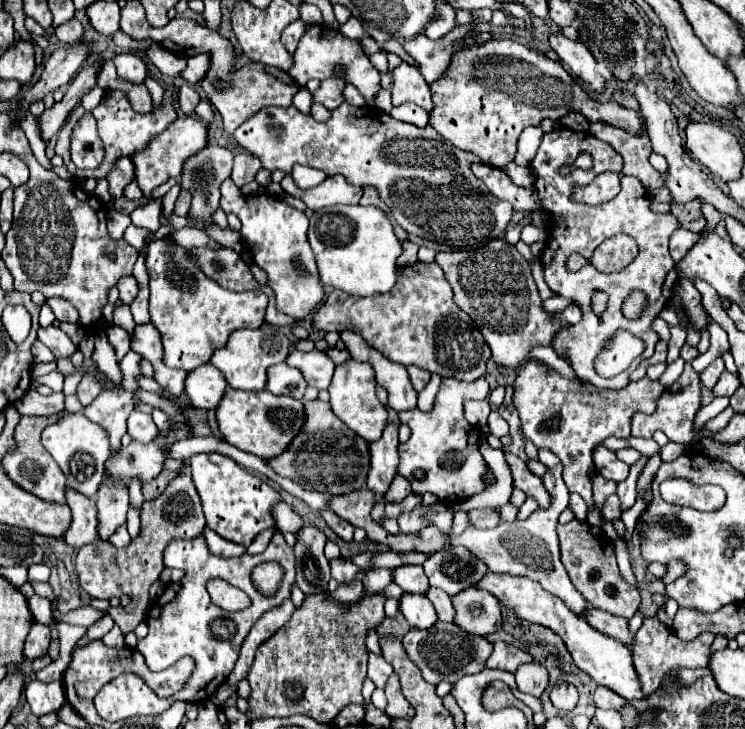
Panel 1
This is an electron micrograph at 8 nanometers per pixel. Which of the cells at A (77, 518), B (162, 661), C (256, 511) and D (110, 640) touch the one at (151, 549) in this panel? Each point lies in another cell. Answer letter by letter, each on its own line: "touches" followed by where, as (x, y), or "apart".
A: touches (86, 543)
B: touches (170, 542)
C: touches (197, 492)
D: touches (119, 628)

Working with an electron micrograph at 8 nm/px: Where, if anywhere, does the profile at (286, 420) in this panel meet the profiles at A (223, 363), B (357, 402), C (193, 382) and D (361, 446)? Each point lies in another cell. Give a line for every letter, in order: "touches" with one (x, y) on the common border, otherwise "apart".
A: touches (245, 390)
B: apart
C: touches (222, 398)
D: touches (296, 436)

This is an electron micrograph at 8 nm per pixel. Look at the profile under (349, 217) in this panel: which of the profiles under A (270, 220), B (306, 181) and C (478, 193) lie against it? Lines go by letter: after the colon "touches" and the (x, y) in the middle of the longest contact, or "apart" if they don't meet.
A: touches (314, 256)
B: apart
C: touches (399, 225)

